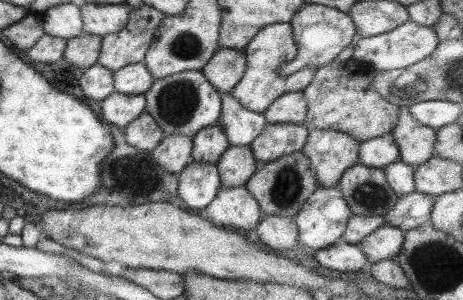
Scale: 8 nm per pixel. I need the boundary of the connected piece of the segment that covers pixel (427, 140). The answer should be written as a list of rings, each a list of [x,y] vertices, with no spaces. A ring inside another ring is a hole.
[[[408,106],[398,108],[391,134],[399,151],[398,159],[402,163],[416,167],[433,156],[435,130],[420,125],[410,115]]]

